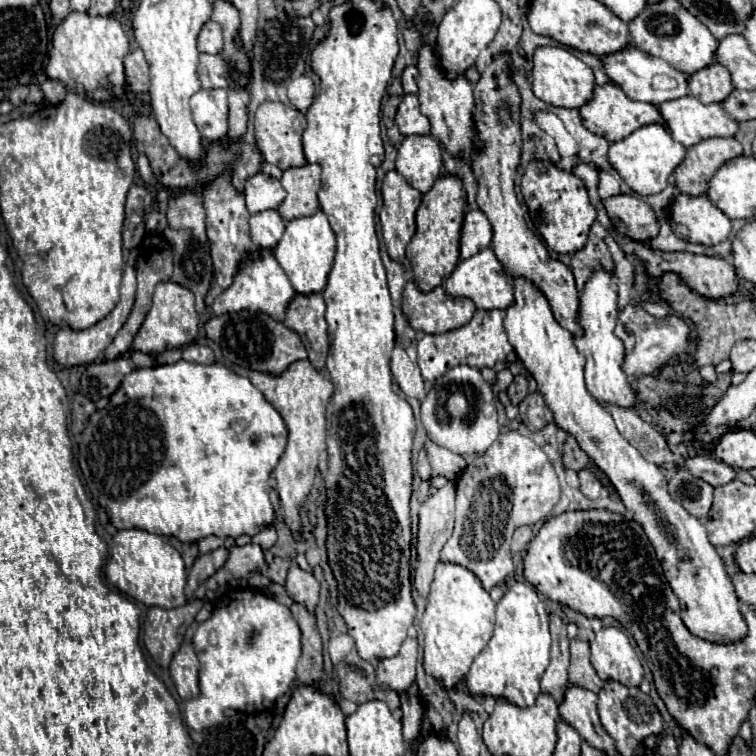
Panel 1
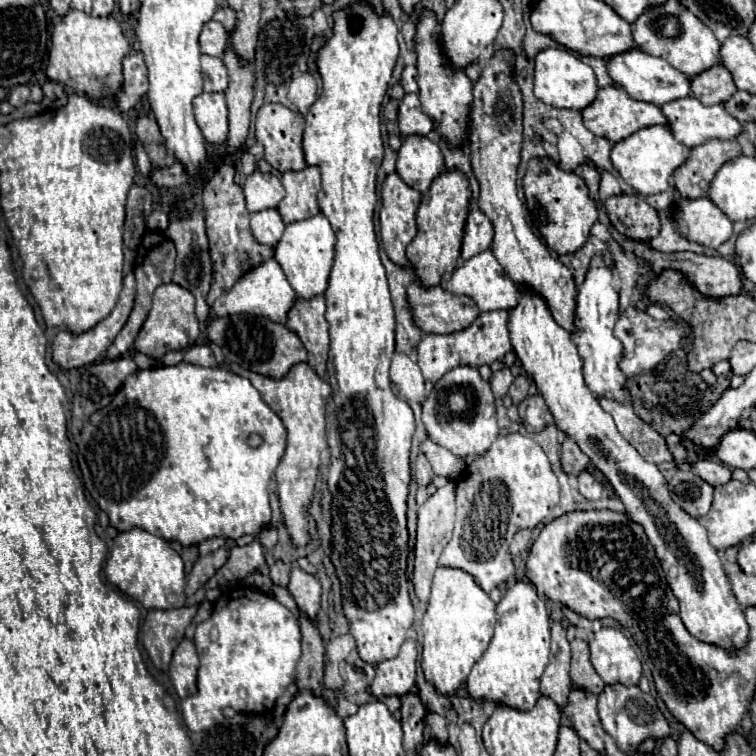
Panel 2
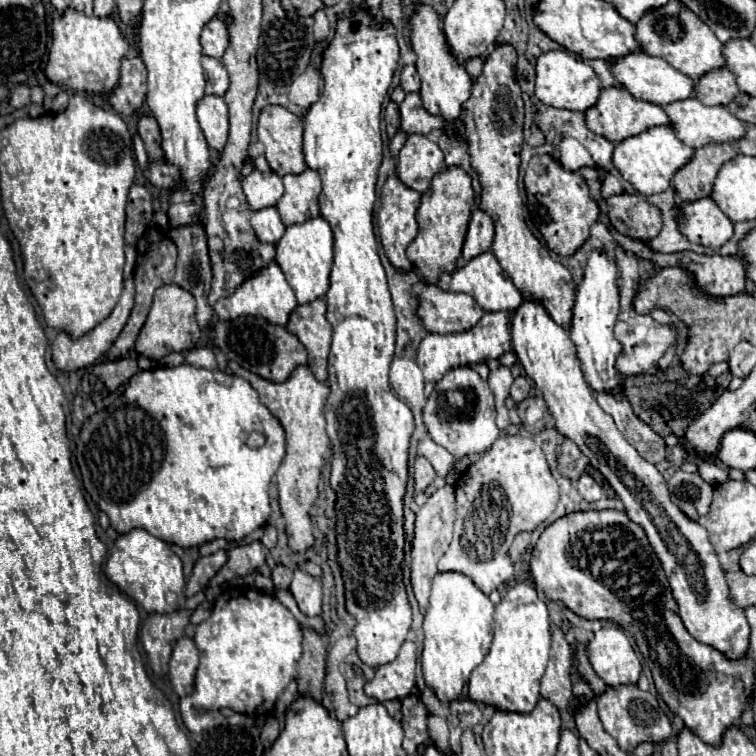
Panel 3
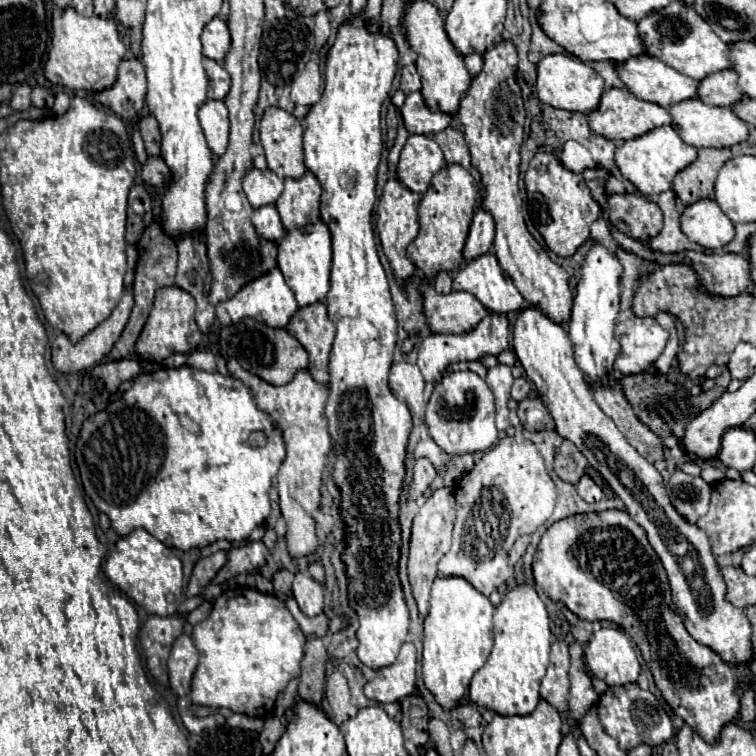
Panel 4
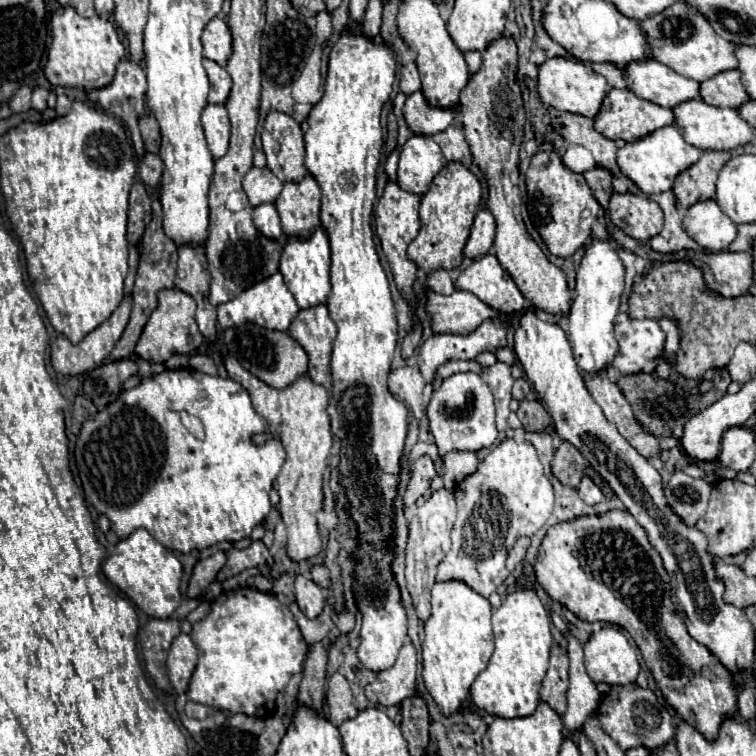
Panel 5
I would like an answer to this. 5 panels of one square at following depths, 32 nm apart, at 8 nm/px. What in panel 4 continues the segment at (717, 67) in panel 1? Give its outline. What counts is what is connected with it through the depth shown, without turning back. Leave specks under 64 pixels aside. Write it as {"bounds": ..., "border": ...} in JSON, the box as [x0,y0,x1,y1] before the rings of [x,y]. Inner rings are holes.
{"bounds":[698,70,746,106],"border":[[[722,70],[706,76],[698,86],[698,96],[710,106],[732,106],[740,102],[746,94],[738,86],[738,76],[732,70]]]}

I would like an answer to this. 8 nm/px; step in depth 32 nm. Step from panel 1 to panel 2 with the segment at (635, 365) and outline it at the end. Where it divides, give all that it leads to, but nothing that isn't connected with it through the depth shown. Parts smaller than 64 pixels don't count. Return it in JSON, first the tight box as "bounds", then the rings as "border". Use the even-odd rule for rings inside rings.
{"bounds":[614,306,684,376],"border":[[[630,306],[616,322],[614,328],[614,336],[624,344],[624,354],[620,360],[620,370],[626,376],[638,376],[642,372],[650,372],[654,370],[662,358],[666,354],[670,354],[672,350],[680,348],[680,340],[682,340],[684,328],[680,324],[676,324],[674,320],[666,320],[666,322],[658,322],[652,316],[648,316],[646,312],[636,312],[634,306]]]}

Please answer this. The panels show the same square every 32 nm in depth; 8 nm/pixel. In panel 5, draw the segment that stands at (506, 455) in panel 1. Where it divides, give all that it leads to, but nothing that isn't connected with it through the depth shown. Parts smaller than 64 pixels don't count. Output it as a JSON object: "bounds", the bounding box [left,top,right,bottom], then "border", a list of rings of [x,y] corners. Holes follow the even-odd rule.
{"bounds":[436,440,554,598],"border":[[[502,440],[480,462],[478,470],[456,488],[458,518],[452,528],[452,548],[438,566],[436,582],[464,580],[474,592],[488,598],[508,576],[504,562],[520,536],[534,536],[550,518],[554,492],[542,472],[536,450],[528,442]]]}

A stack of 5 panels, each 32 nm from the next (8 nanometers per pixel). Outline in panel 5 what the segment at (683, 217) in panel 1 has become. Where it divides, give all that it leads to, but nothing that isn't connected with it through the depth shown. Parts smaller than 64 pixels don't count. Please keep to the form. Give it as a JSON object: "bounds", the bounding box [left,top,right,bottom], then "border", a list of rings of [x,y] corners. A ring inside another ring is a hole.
{"bounds":[684,200,738,252],"border":[[[704,200],[690,206],[684,216],[684,230],[710,252],[726,250],[738,236],[736,224],[714,200]]]}

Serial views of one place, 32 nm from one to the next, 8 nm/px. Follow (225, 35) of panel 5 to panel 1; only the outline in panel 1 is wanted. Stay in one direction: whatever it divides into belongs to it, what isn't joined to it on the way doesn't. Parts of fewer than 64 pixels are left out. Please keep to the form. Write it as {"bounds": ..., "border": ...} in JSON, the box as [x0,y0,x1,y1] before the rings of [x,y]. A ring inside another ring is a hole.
{"bounds":[198,20,224,54],"border":[[[208,20],[198,36],[198,50],[206,54],[220,54],[220,48],[224,48],[224,36],[220,24]]]}

